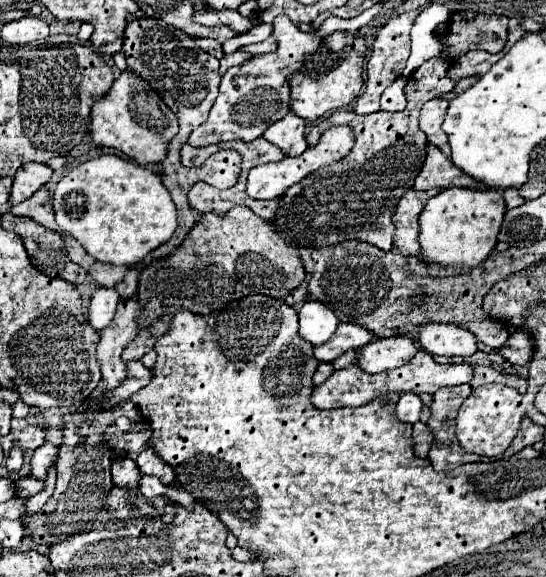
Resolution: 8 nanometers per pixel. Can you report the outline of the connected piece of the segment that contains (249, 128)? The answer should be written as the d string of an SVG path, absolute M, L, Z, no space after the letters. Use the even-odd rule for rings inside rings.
M276 16L274 20L274 38L280 40L278 50L270 54L254 56L252 60L228 68L220 82L220 94L210 110L210 116L204 124L200 124L188 138L192 146L208 146L226 140L244 140L252 142L264 134L264 130L286 116L290 112L290 88L288 88L288 74L296 72L302 66L306 54L316 52L320 48L322 38L314 34L304 34L294 26L288 16Z

